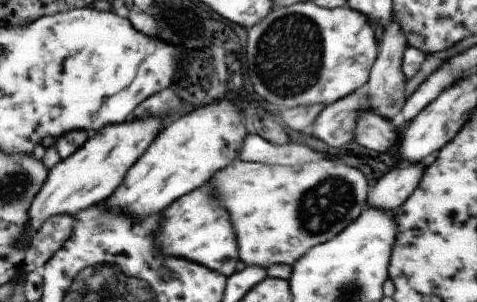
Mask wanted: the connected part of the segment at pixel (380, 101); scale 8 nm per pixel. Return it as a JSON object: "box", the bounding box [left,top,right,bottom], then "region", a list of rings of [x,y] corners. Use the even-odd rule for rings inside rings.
{"box":[364,18,409,121],"region":[[[394,18],[392,19],[392,24],[381,32],[378,56],[373,64],[369,81],[366,83],[364,91],[368,99],[369,110],[387,121],[392,121],[406,104],[405,86],[407,78],[402,70],[402,59],[404,58],[404,51],[409,45]]]}

